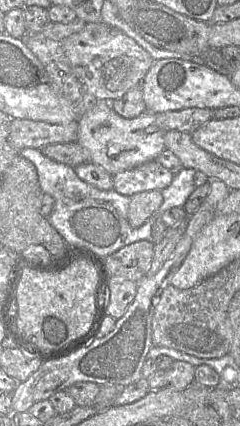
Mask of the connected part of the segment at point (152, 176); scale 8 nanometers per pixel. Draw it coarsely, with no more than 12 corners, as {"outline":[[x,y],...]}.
{"outline":[[153,160],[113,175],[129,197],[161,191],[174,174]]}

